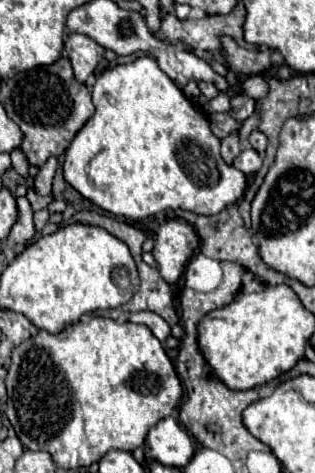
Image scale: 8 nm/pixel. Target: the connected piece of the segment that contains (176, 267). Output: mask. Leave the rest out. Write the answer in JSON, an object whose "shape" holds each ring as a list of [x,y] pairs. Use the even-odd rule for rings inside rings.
{"shape":[[[169,220],[161,224],[155,238],[153,256],[159,262],[159,272],[167,284],[175,284],[183,274],[185,264],[199,248],[199,236],[185,220]]]}

